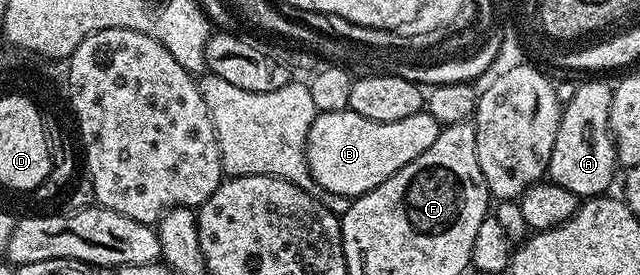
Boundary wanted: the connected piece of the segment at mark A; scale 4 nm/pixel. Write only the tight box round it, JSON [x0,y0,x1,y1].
[547,82,619,198]

